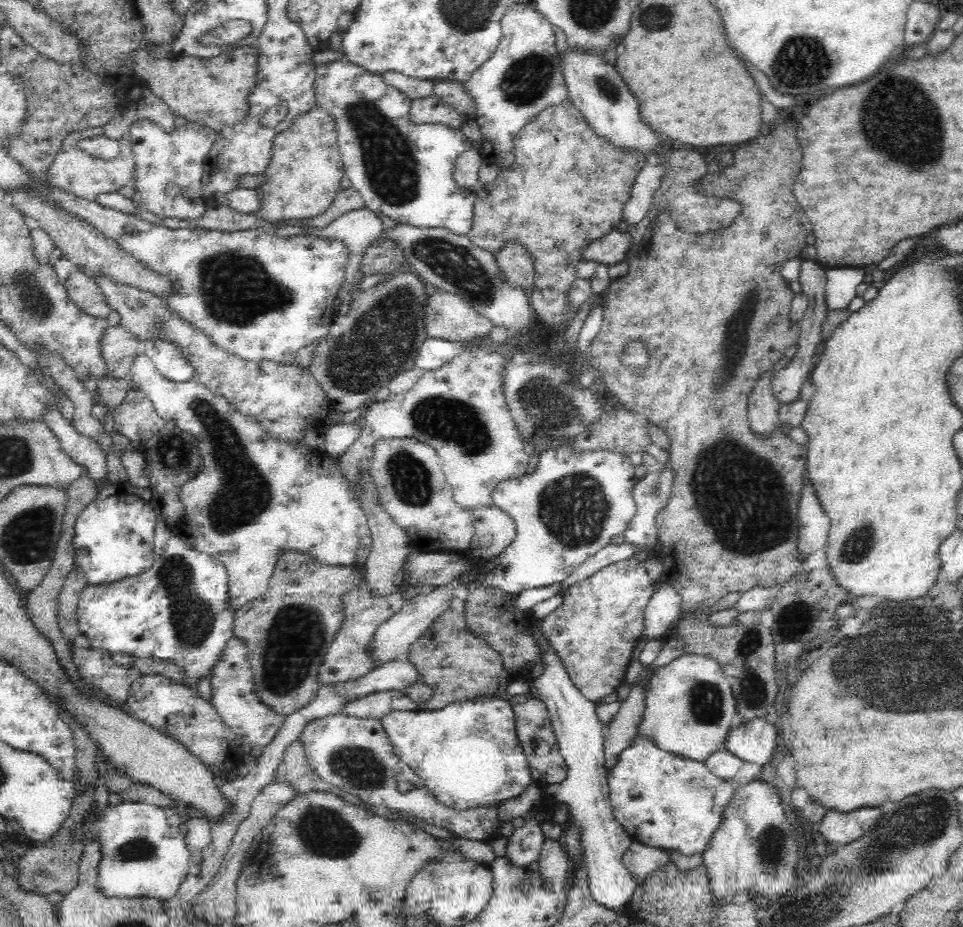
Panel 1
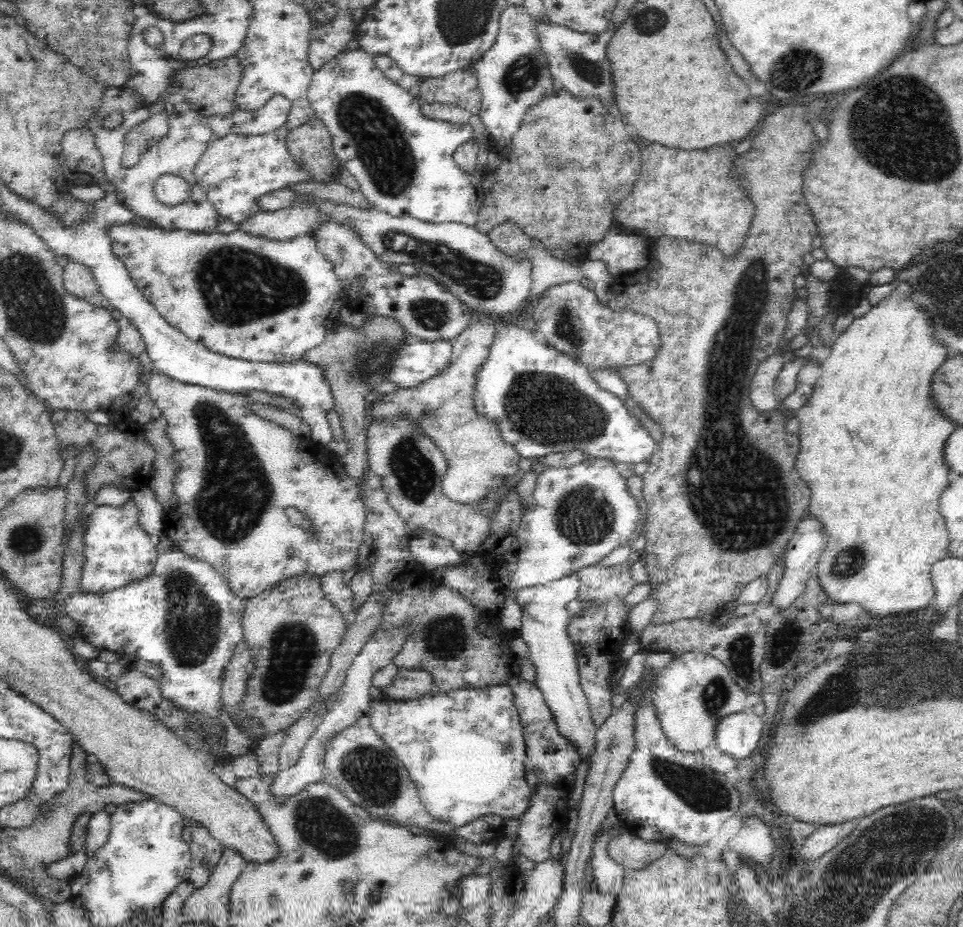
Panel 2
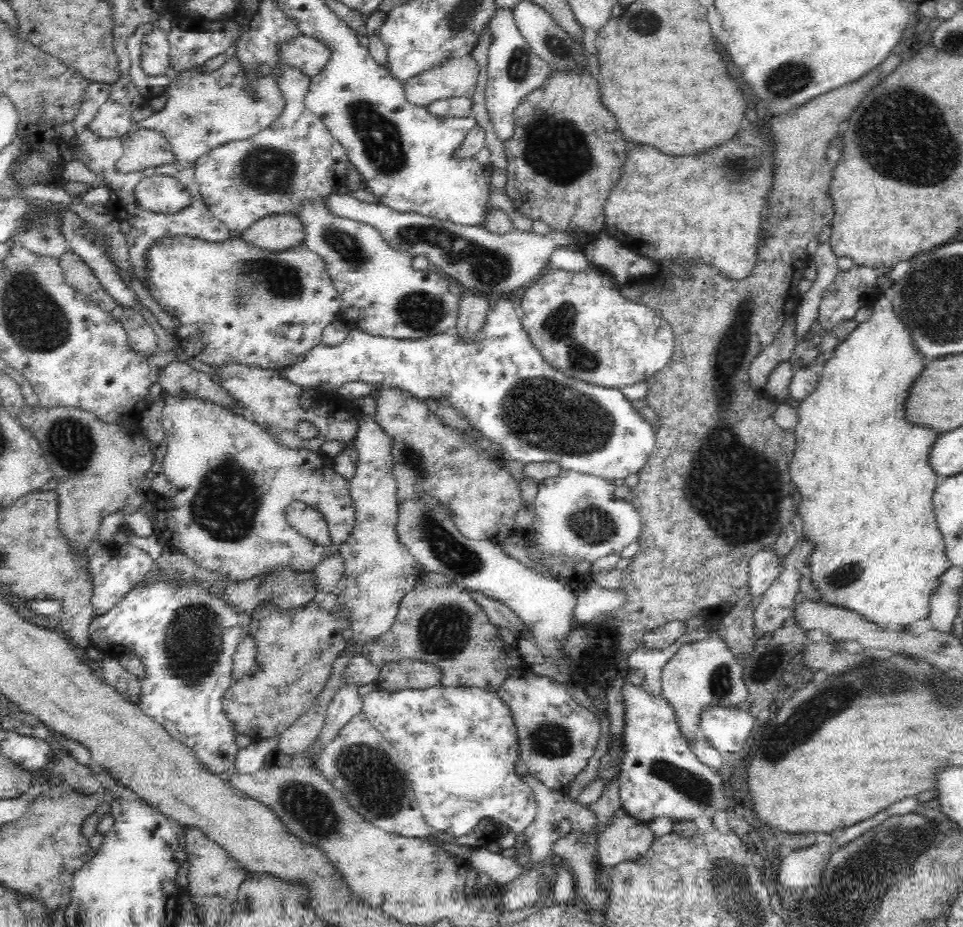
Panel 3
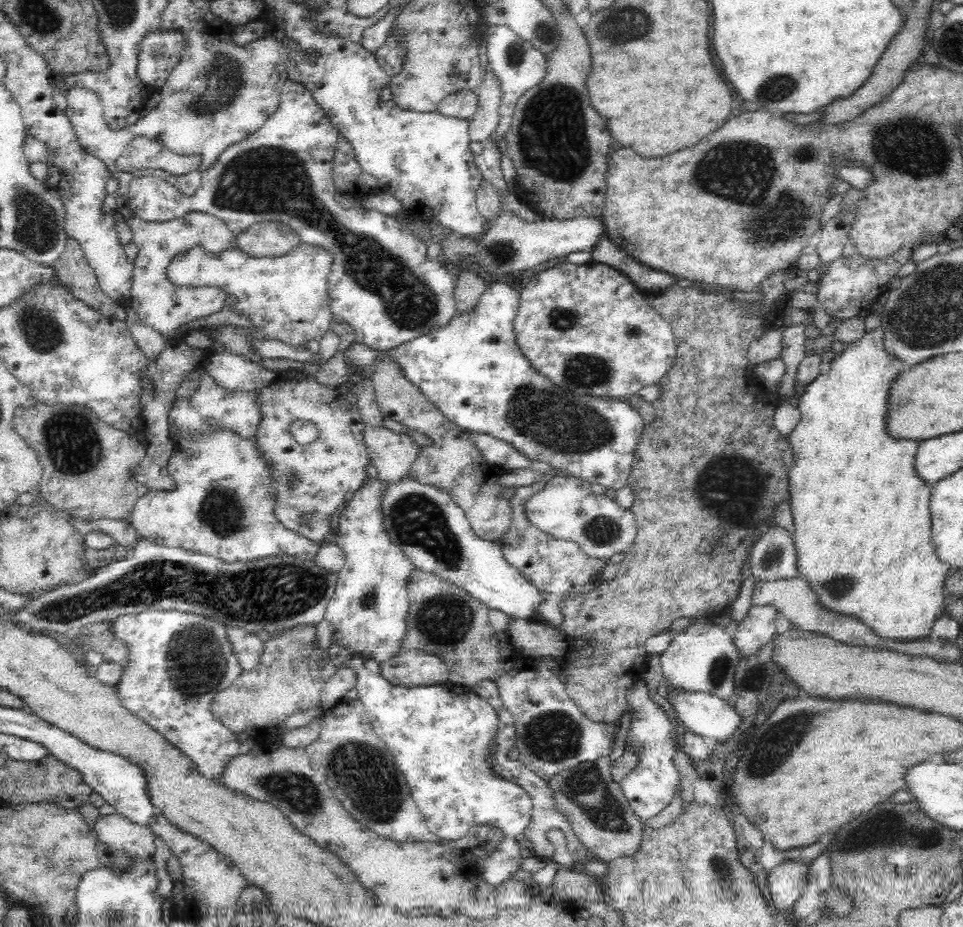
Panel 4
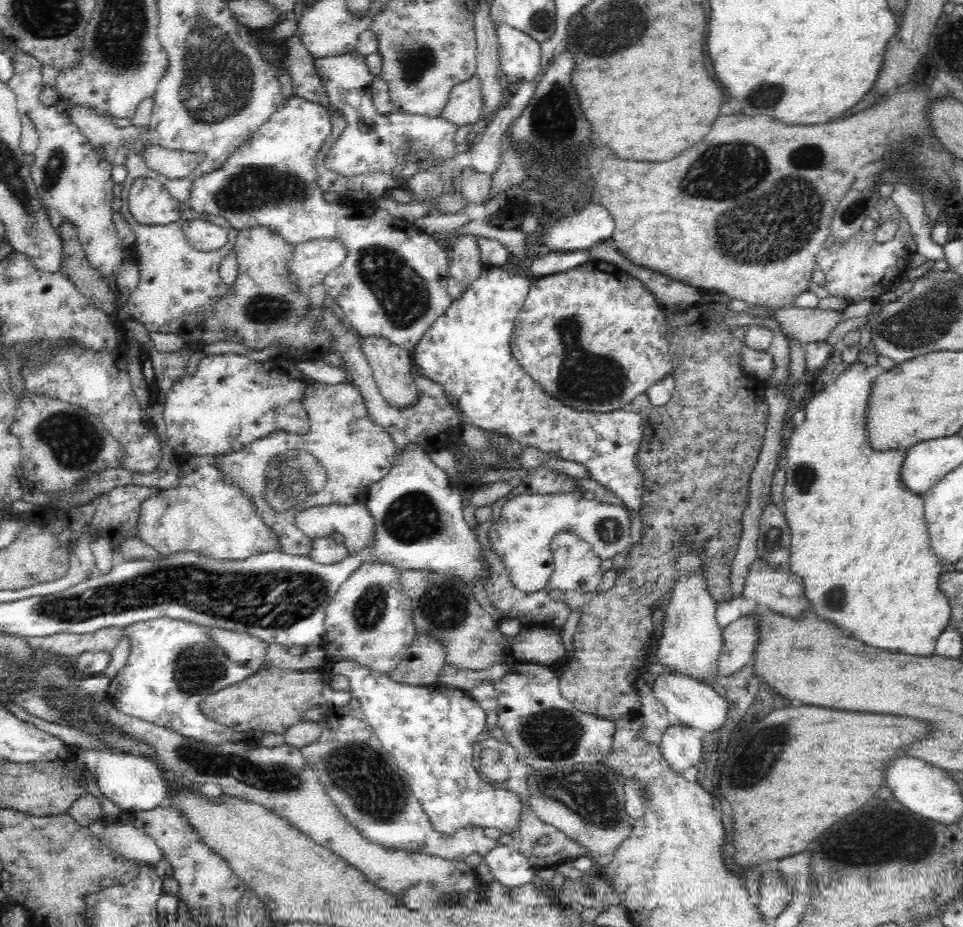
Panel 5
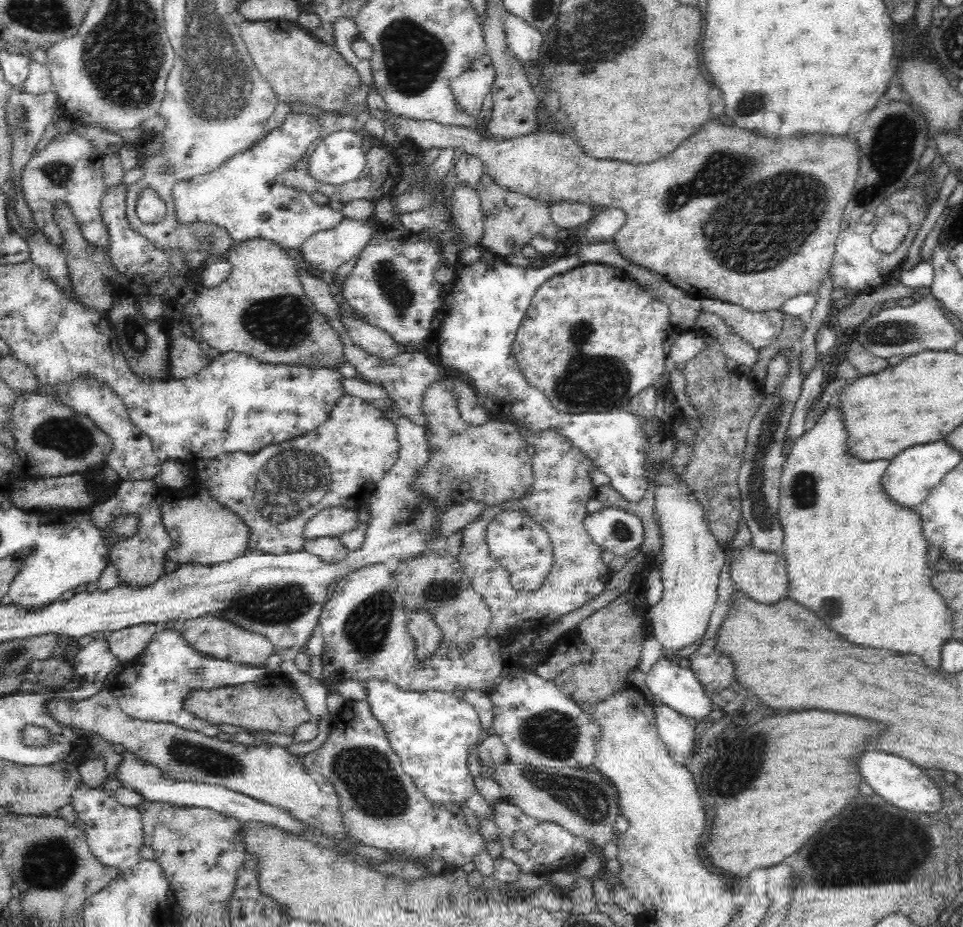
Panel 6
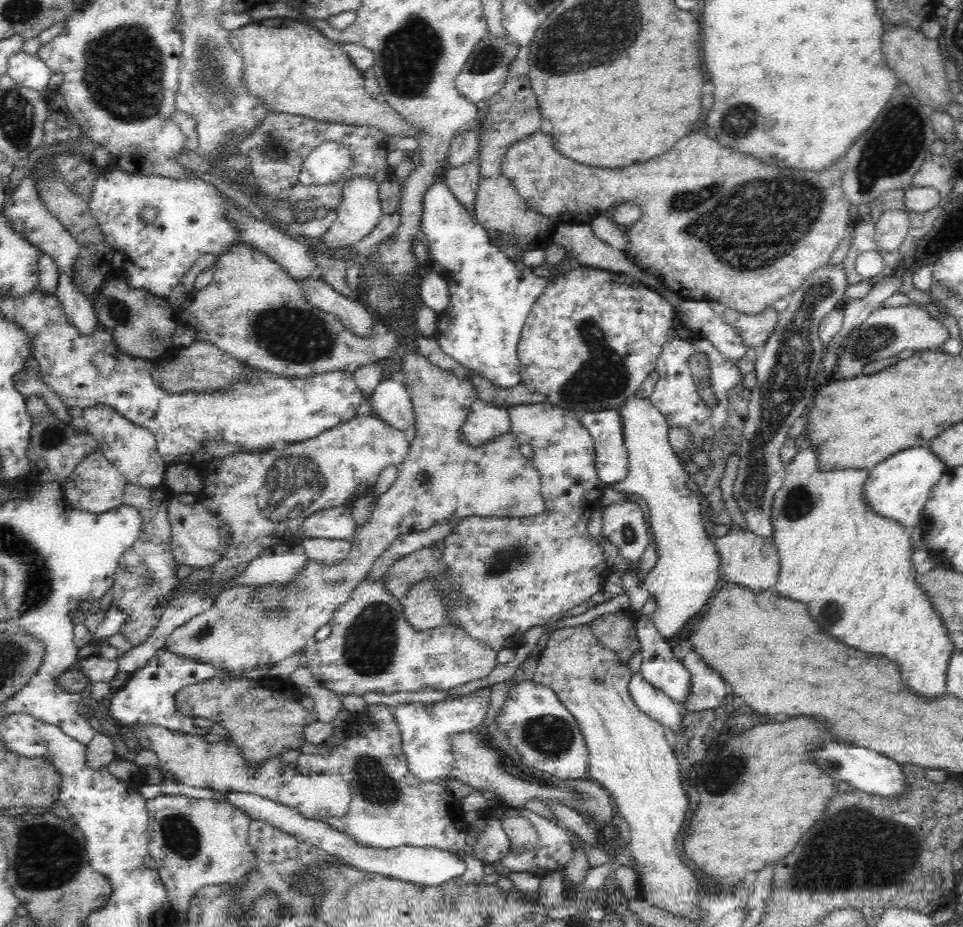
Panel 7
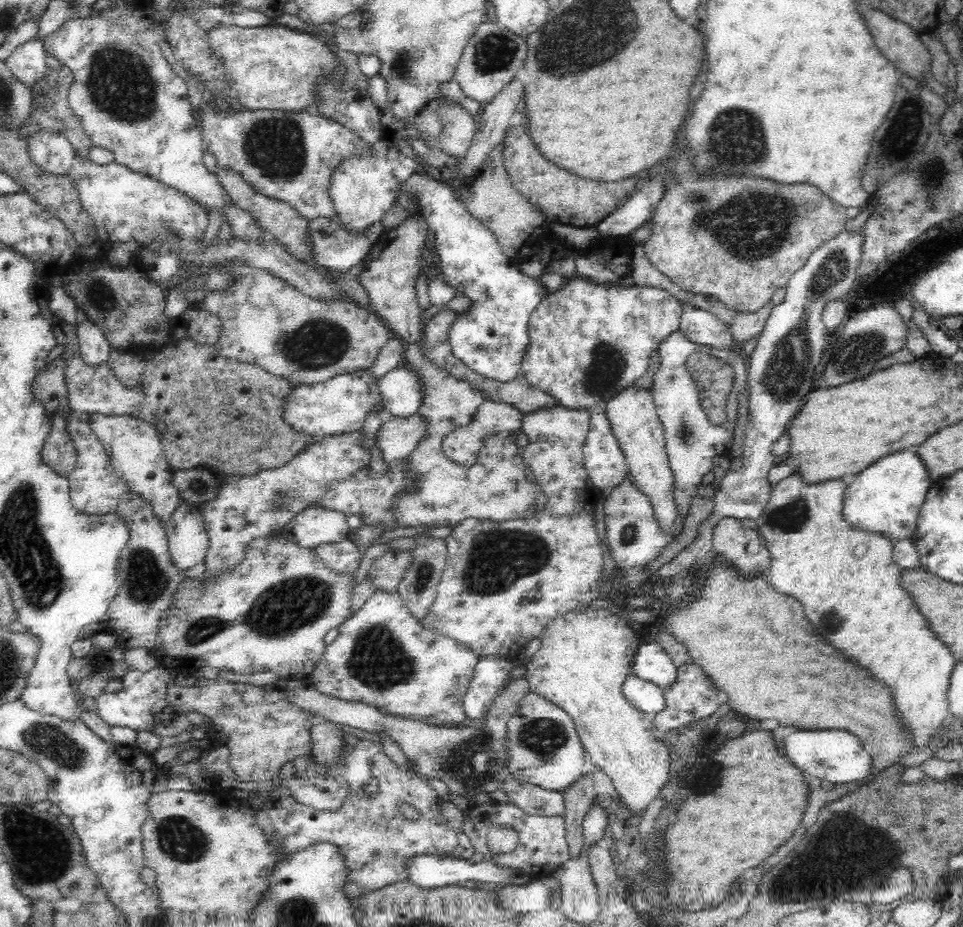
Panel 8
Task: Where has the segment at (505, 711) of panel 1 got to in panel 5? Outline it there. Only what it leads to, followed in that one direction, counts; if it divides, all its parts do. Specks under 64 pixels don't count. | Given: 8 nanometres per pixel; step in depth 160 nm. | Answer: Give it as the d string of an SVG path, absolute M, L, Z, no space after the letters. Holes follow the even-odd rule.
M350 661L326 669L328 675L348 677L350 691L359 701L364 717L380 739L382 747L394 756L408 775L413 795L432 821L433 828L452 834L464 826L495 828L511 834L518 828L522 794L494 788L484 783L473 766L476 736L486 730L484 710L462 690L439 686L400 684L387 673L364 668ZM498 842L496 848L492 848L484 862L493 876L494 882L513 888L526 884L534 878L535 870L530 866L529 860L518 852L514 845L504 845Z

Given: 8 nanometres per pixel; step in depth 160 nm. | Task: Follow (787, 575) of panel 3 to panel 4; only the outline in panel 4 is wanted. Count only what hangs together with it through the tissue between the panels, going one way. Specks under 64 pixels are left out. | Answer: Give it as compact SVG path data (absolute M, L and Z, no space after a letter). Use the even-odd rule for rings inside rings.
M752 605L746 616L731 627L733 643L741 658L771 642L777 614L772 605Z

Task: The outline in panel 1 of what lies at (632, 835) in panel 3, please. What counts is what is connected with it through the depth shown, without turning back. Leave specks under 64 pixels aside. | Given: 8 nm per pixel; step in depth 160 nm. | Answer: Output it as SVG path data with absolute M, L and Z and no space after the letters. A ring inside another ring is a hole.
M633 841L622 857L623 863L639 883L645 881L651 872L665 865L669 860L668 851Z

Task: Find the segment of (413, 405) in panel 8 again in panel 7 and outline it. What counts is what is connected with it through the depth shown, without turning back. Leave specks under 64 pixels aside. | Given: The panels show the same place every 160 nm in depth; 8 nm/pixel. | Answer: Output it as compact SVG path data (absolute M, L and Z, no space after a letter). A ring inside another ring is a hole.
M388 376L374 390L374 409L378 418L394 428L413 433L415 416L408 389L402 379Z

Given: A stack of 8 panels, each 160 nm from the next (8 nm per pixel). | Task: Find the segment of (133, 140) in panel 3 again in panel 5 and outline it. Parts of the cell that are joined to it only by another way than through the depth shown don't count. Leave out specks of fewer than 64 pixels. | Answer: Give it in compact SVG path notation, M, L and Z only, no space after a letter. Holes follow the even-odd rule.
M160 146L149 147L144 153L144 160L149 169L170 180L178 180L194 172L202 157L201 154L170 150Z

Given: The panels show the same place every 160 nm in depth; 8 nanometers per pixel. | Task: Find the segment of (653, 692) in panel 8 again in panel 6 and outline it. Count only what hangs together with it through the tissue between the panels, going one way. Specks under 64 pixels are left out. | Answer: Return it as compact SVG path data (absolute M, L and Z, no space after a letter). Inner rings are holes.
M655 697L650 704L659 737L666 743L670 756L678 760L690 756L694 746L694 728L690 719Z

